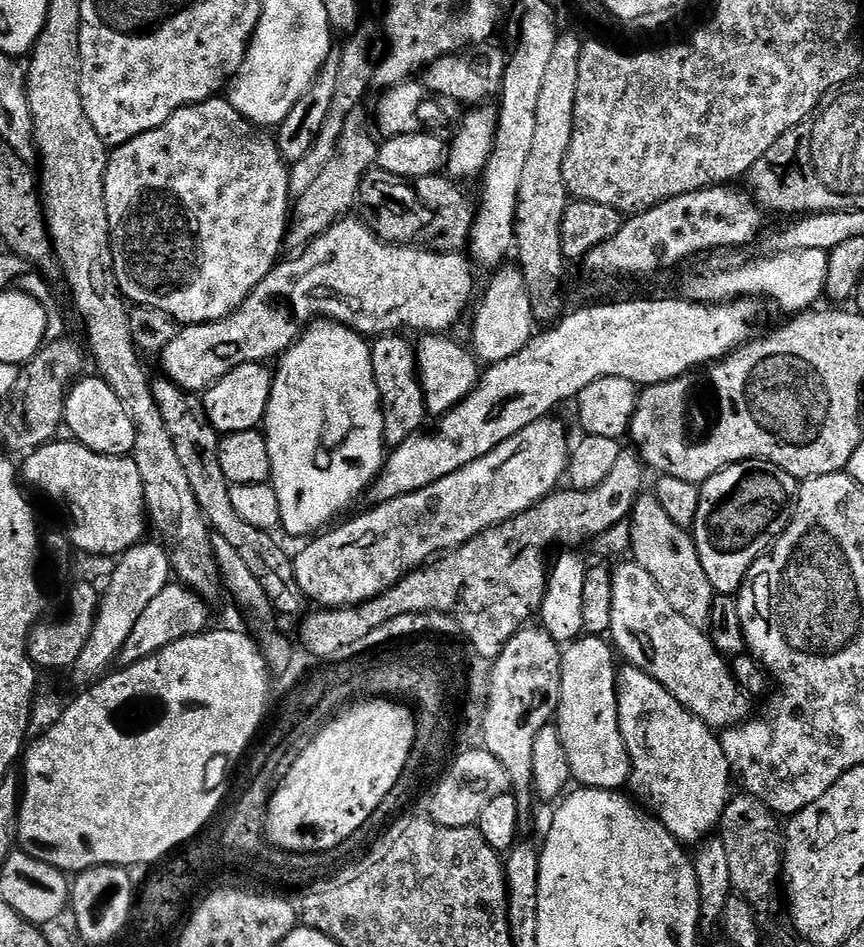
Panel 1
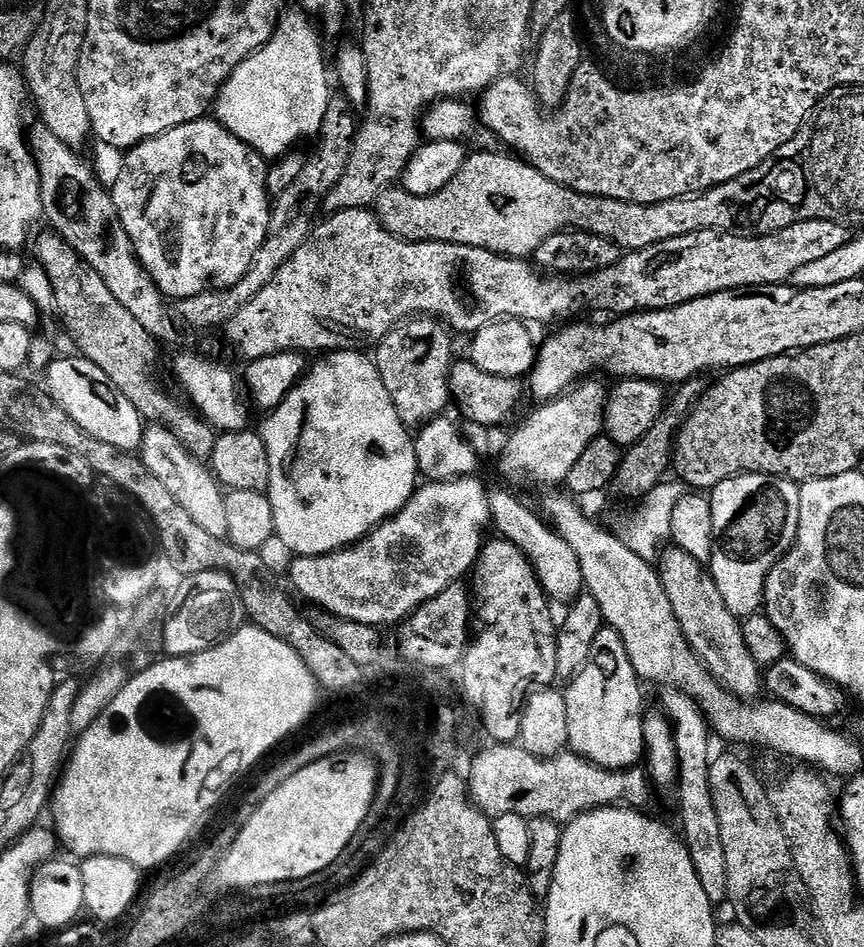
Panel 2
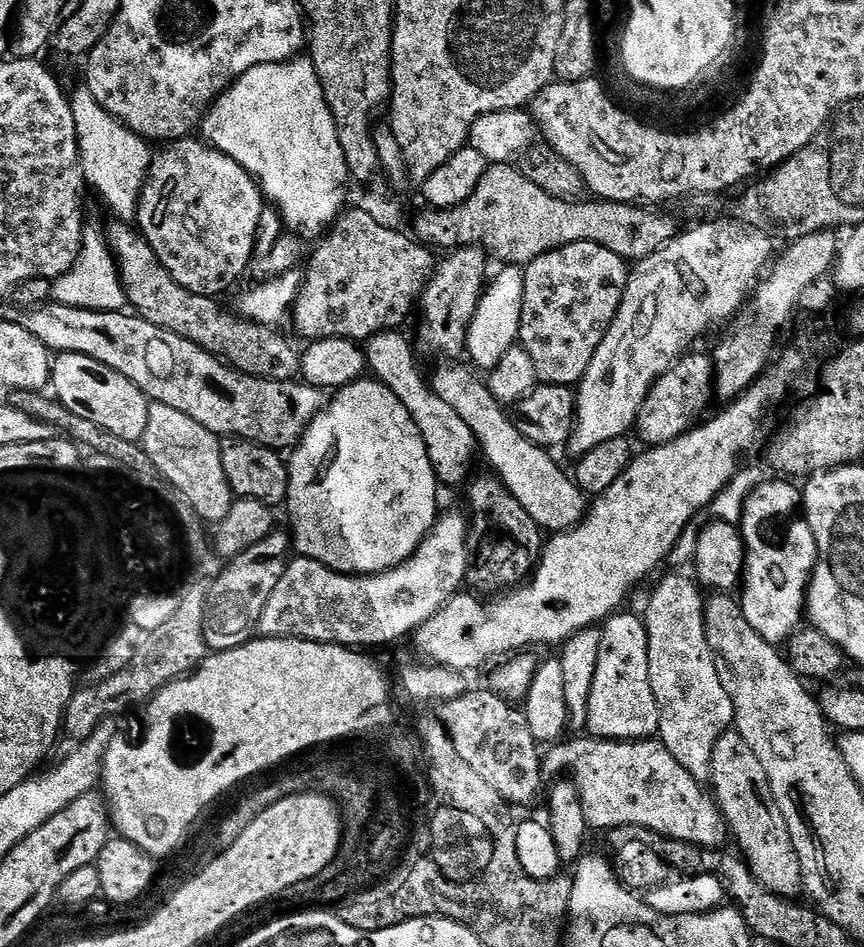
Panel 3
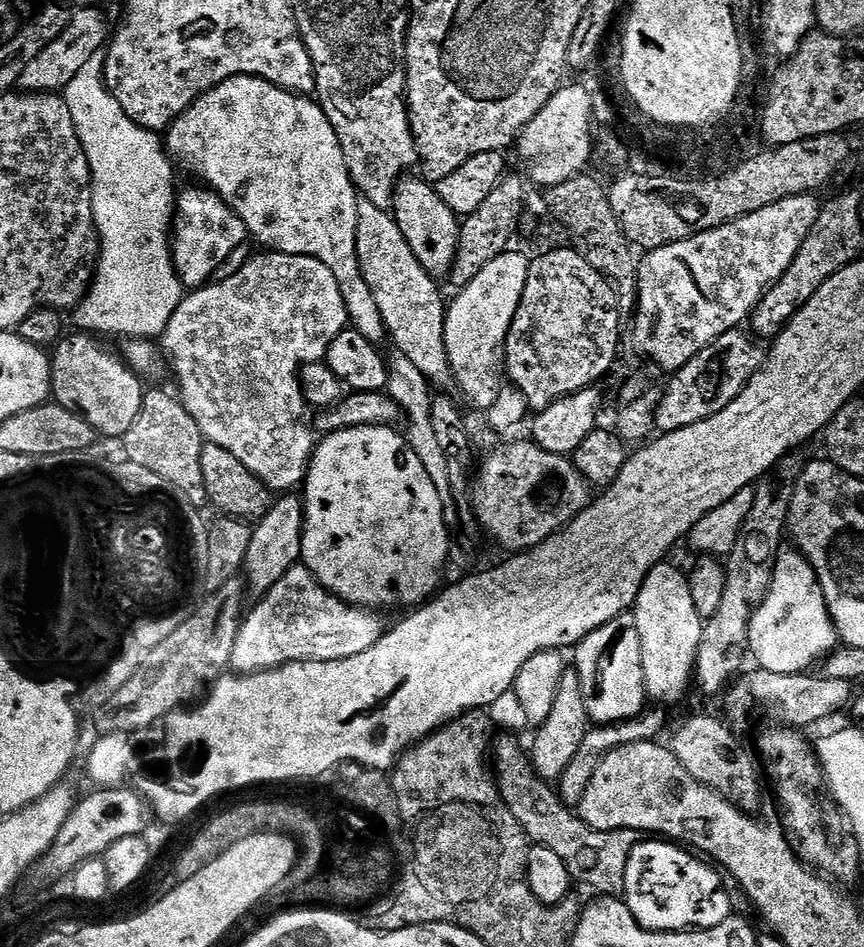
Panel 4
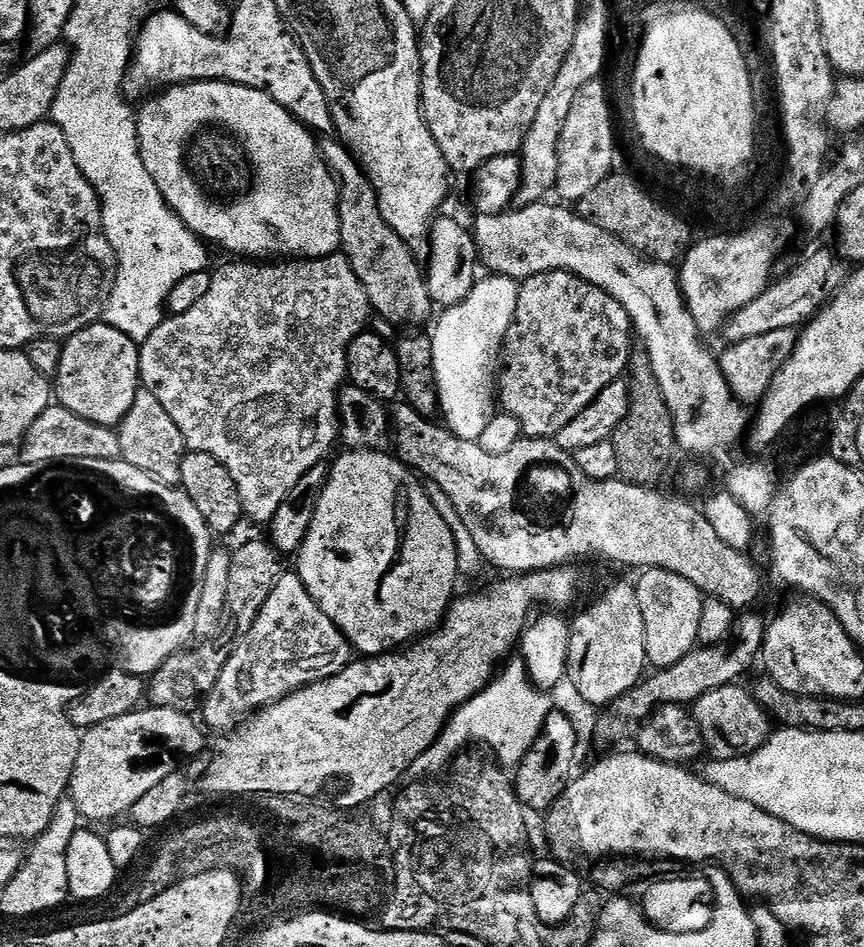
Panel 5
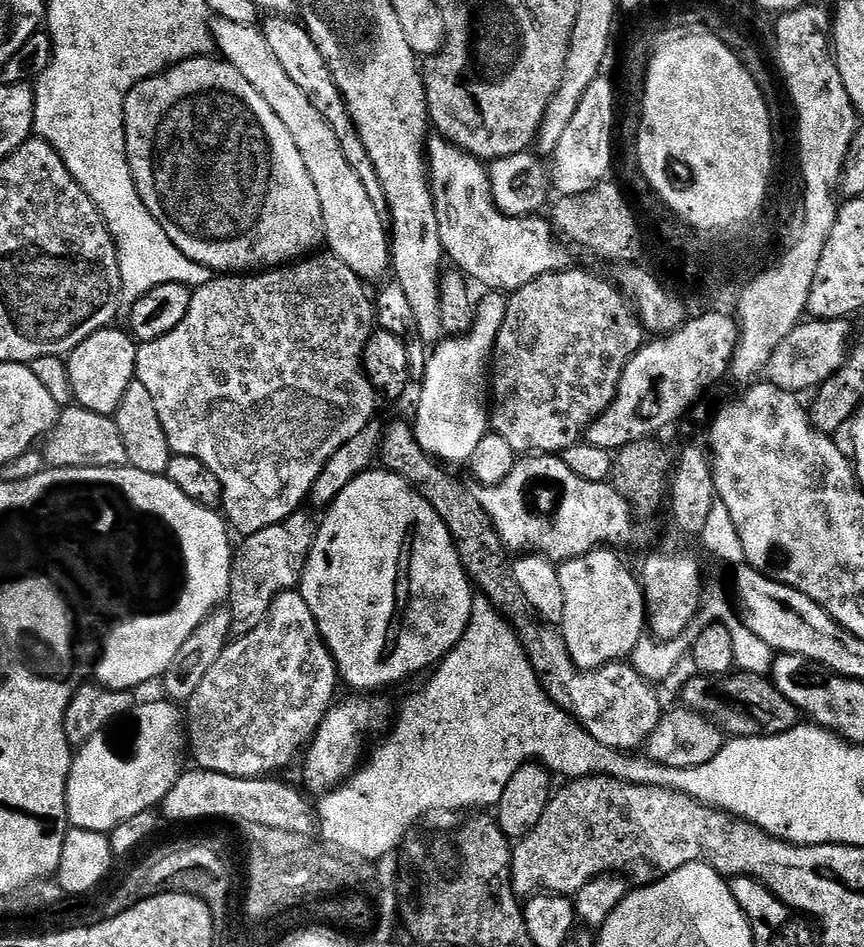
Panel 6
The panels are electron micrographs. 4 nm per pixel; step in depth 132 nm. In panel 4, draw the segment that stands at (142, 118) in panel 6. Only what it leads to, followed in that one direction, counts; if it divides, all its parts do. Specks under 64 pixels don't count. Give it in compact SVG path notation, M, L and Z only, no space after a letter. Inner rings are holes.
M231 76L229 80L223 80L221 84L211 88L210 91L200 93L198 99L188 107L187 111L167 128L166 151L177 169L185 168L190 175L197 176L200 179L197 181L203 182L211 191L218 193L232 207L243 231L245 233L248 231L261 244L259 246L261 249L281 252L282 254L294 254L295 256L313 256L318 258L318 262L330 266L330 274L334 274L334 278L338 278L340 283L342 298L346 302L351 327L358 334L362 334L362 338L366 338L371 344L383 345L383 340L386 340L386 329L382 322L382 314L378 310L378 302L374 302L374 294L370 290L370 286L366 286L366 280L360 270L360 263L356 254L358 202L361 197L358 195L356 187L352 185L352 179L346 170L346 162L342 154L342 146L338 142L338 134L334 134L334 126L330 126L324 109L320 107L315 99L304 94L287 92L284 88L274 86L257 76Z

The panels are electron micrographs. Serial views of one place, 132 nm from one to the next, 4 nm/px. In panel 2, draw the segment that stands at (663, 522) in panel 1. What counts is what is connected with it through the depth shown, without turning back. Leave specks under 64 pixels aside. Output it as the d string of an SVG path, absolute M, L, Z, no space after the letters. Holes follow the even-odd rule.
M668 546L663 549L662 559L658 564L660 581L666 590L666 598L670 598L670 606L678 618L678 622L684 631L684 637L688 644L695 650L697 656L704 661L712 670L713 676L728 688L735 696L741 700L751 701L765 687L765 677L762 675L762 665L754 658L750 652L750 646L746 644L744 629L741 621L726 606L722 594L718 594L718 586L714 582L711 571L696 558L692 558L686 550L675 546Z

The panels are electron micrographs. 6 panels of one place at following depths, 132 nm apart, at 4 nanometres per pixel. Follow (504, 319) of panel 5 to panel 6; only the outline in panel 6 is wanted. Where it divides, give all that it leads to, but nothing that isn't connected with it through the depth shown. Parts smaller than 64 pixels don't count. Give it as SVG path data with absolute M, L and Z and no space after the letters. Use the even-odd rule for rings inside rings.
M492 290L475 305L472 328L464 335L449 335L431 349L422 377L420 405L416 408L414 431L422 450L437 461L468 462L478 444L490 432L490 408L484 405L490 384L489 364L496 339L506 318L508 301Z

